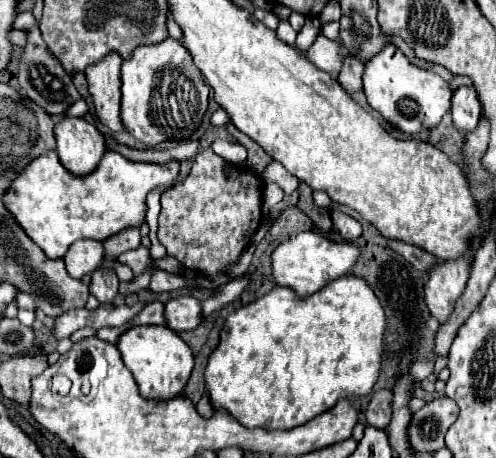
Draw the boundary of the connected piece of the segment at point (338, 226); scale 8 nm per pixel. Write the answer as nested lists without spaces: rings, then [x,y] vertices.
[[[332,211],[330,217],[332,217],[332,223],[334,223],[334,229],[342,235],[342,239],[354,241],[354,239],[360,237],[362,227],[354,217],[350,217],[350,215],[342,213],[342,211]]]

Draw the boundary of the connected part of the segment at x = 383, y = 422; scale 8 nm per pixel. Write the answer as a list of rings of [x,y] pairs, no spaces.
[[[382,389],[378,393],[374,393],[368,409],[366,409],[366,421],[372,427],[384,429],[392,419],[392,391],[390,389]]]

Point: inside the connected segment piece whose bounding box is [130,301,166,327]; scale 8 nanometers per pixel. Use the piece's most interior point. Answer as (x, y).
(153, 314)

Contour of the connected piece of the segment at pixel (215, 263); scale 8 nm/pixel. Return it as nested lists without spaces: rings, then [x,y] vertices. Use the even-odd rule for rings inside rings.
[[[208,147],[196,155],[190,175],[162,193],[158,241],[188,269],[218,277],[238,261],[258,231],[262,219],[254,219],[254,209],[260,209],[262,193],[264,181],[258,173],[228,163]]]

